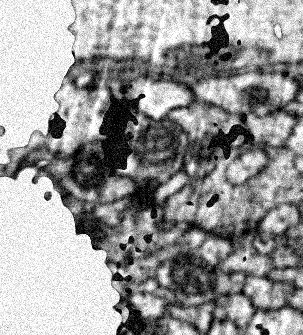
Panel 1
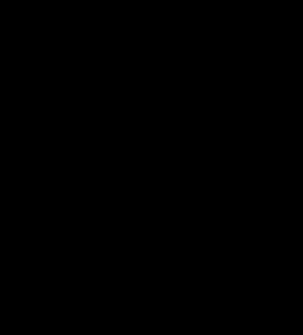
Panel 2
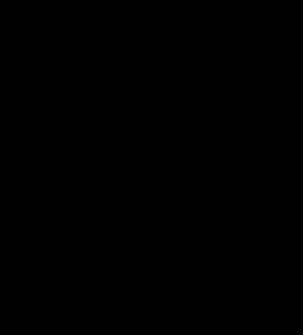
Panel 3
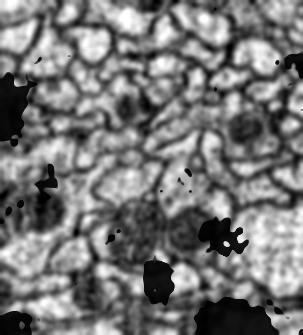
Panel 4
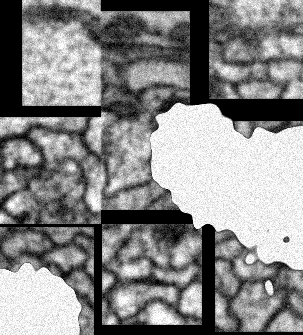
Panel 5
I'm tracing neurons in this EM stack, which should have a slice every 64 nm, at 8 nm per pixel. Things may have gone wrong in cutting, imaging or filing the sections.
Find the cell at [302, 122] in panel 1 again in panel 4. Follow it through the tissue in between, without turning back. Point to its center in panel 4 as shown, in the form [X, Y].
[37, 217]

